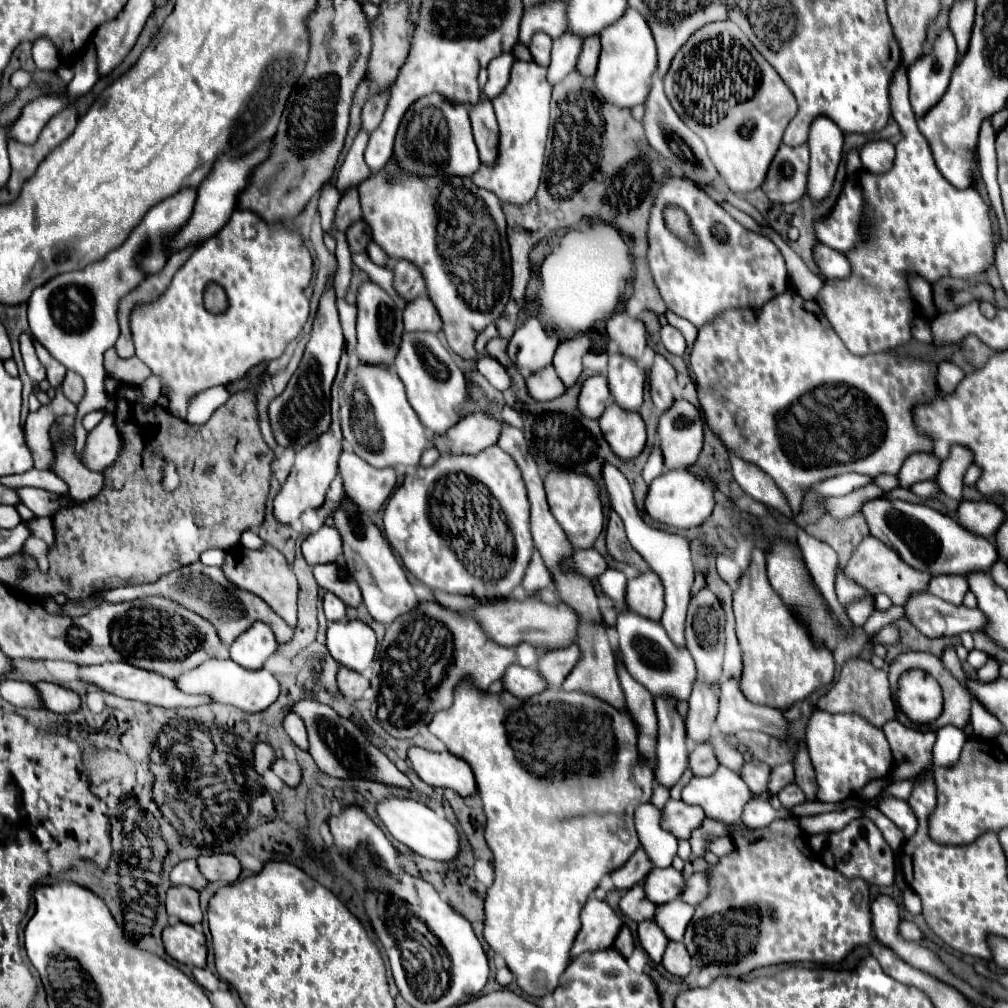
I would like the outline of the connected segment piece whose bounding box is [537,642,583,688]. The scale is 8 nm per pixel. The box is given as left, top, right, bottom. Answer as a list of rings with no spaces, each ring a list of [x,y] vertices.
[[[573,642],[567,648],[557,648],[547,652],[541,660],[537,670],[541,672],[541,676],[549,682],[549,686],[559,688],[559,684],[565,680],[565,676],[571,672],[571,668],[583,658],[581,648],[577,646],[577,642]]]

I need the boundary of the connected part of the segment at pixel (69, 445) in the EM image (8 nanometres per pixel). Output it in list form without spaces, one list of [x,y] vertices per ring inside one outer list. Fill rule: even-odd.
[[[53,424],[49,430],[49,436],[56,448],[55,472],[61,480],[67,482],[69,496],[77,502],[97,496],[99,490],[103,488],[103,474],[87,470],[77,460],[74,453],[75,432],[63,434],[63,440],[59,440],[59,434],[63,434],[61,428],[57,428],[57,424]]]

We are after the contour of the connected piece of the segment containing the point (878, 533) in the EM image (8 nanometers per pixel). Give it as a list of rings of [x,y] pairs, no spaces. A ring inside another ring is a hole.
[[[875,498],[869,500],[861,508],[861,512],[865,514],[871,534],[875,538],[883,540],[889,548],[893,548],[915,570],[927,572],[931,576],[939,576],[939,574],[967,576],[971,572],[989,572],[999,558],[993,542],[971,534],[969,530],[959,526],[953,518],[929,506],[911,504],[903,500]]]

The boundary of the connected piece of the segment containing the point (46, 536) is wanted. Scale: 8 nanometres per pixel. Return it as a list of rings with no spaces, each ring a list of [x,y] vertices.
[[[31,518],[27,520],[27,528],[31,530],[31,536],[45,540],[49,547],[53,546],[53,522],[51,518]]]

